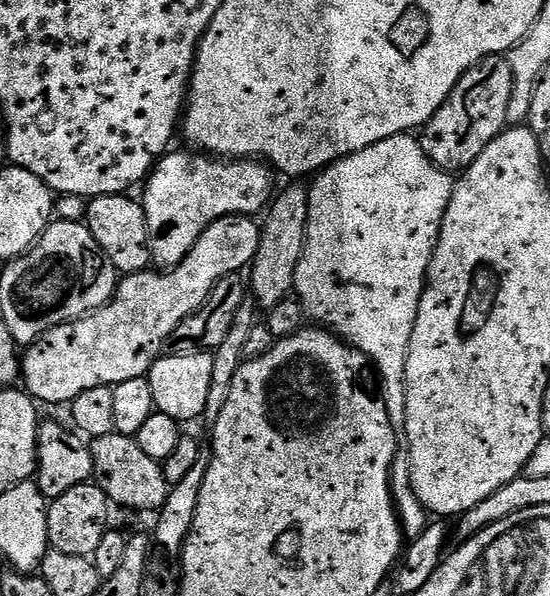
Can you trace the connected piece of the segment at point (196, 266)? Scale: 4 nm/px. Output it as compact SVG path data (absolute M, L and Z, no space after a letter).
M232 214L212 222L203 236L199 236L195 248L187 252L187 256L174 270L158 272L150 268L140 270L137 274L124 275L118 281L117 291L107 305L100 306L98 310L92 310L90 314L84 314L73 322L64 322L51 328L24 351L19 362L19 374L23 382L25 378L24 389L41 404L72 404L75 396L79 396L79 392L87 392L87 388L114 387L123 384L123 380L146 377L153 363L162 357L175 328L179 328L183 320L187 320L205 305L219 280L223 280L228 274L252 267L260 243L261 226L258 219L248 214Z

